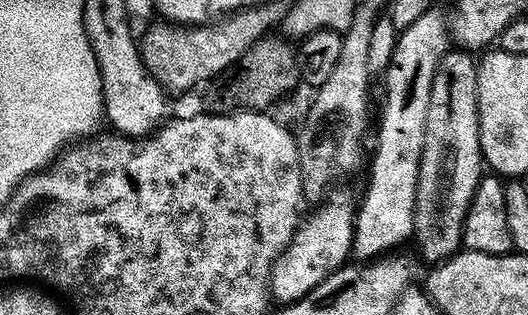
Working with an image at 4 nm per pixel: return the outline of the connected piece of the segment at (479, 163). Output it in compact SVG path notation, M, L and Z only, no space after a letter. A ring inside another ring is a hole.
M449 49L434 73L434 85L430 85L430 109L426 113L426 137L416 186L412 230L414 244L428 265L439 265L461 250L466 213L486 167L479 145L477 64L469 52Z

